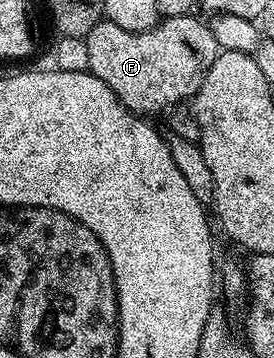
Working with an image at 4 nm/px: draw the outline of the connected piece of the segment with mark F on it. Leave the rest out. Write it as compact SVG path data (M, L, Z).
M196 16L166 17L147 31L120 29L120 25L105 21L97 23L85 38L90 74L100 77L129 111L143 117L169 112L185 104L185 99L193 100L204 77L208 77L208 69L212 69L212 61L220 54L209 22L201 23Z

